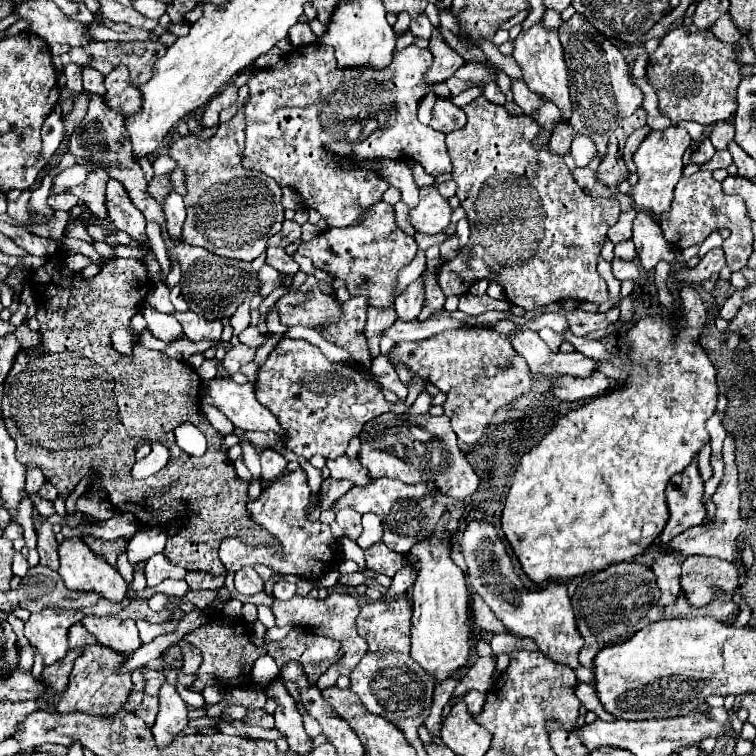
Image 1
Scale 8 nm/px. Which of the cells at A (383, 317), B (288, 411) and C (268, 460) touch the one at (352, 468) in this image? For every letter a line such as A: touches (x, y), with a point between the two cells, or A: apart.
A: apart
B: touches (336, 458)
C: apart

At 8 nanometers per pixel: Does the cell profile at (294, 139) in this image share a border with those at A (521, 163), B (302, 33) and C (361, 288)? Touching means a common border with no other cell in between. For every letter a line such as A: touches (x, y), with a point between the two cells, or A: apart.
A: touches (448, 153)
B: touches (304, 45)
C: touches (358, 220)

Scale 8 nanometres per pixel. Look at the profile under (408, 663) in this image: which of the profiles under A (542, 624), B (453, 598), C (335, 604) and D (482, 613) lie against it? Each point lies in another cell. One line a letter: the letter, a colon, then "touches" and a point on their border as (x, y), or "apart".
A: apart
B: touches (410, 645)
C: touches (361, 638)
D: apart

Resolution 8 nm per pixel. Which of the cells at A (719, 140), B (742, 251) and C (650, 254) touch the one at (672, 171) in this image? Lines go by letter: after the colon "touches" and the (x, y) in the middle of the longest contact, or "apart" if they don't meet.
A: apart
B: touches (671, 199)
C: touches (645, 210)

